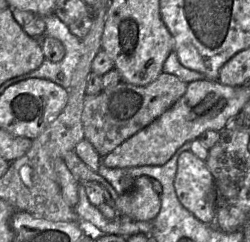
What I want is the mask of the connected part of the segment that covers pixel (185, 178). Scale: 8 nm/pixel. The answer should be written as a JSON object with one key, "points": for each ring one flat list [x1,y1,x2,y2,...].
{"points":[[191,151,178,159,174,188,180,203,203,223,215,222,215,188,205,161]]}

